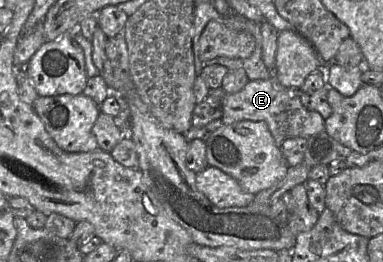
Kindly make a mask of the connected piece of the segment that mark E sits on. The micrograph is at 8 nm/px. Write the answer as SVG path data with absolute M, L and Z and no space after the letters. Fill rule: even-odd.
M273 77L267 80L250 80L241 91L225 94L221 120L225 125L232 125L242 120L265 121L279 148L285 139L293 137L308 139L325 131L325 119L322 115L308 110L294 90L279 85Z

